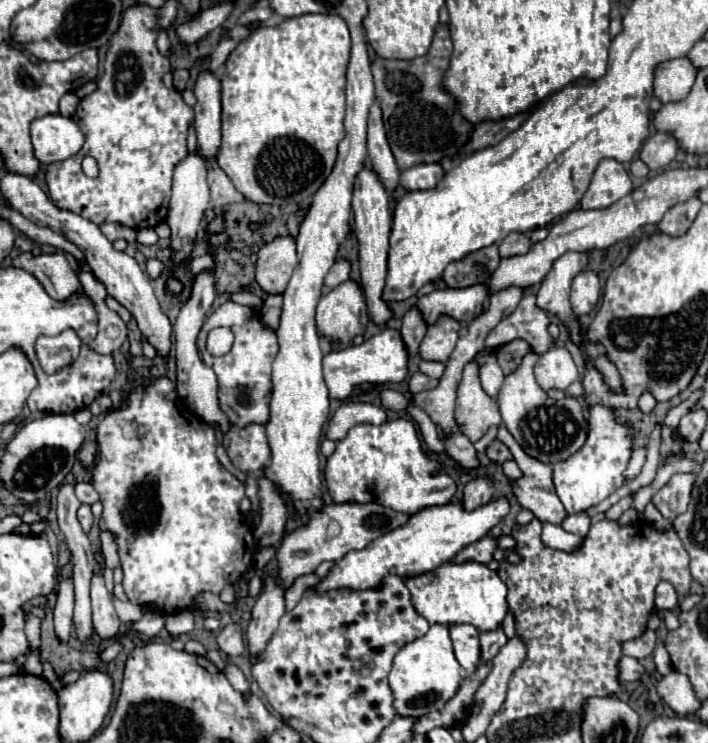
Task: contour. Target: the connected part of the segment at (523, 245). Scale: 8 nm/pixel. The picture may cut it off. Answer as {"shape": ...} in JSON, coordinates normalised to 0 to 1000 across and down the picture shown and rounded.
{"shape":[[[722,312],[708,328],[705,328],[705,342],[708,347],[722,347],[722,345],[736,345],[744,342],[750,334],[750,323],[736,315],[736,312]]]}

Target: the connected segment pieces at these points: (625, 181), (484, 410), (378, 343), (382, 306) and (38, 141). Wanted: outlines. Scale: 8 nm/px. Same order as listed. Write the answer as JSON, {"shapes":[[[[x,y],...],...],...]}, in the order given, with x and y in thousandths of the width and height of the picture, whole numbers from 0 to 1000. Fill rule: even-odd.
{"shapes":[[[[855,213],[846,218],[838,234],[838,242],[821,269],[821,280],[823,283],[857,280],[891,258],[894,258],[894,245],[880,221]]],[[[662,487],[645,522],[645,571],[654,571],[654,584],[674,595],[691,573],[708,573],[702,536],[685,530],[677,514],[674,487]]],[[[541,441],[532,452],[516,458],[510,466],[487,466],[470,468],[456,482],[456,506],[465,522],[465,533],[473,538],[487,538],[499,520],[521,514],[521,517],[544,517],[544,514],[569,514],[575,509],[578,474],[566,455],[566,447],[558,441]]],[[[513,229],[504,237],[501,258],[499,258],[499,288],[501,288],[501,318],[507,326],[507,363],[510,382],[518,401],[518,415],[532,439],[547,436],[555,428],[549,409],[541,404],[544,369],[547,369],[547,339],[549,339],[549,312],[552,312],[552,283],[549,283],[549,261],[535,245],[527,229]]],[[[86,153],[47,162],[44,186],[49,210],[58,221],[95,215],[120,194],[120,180],[114,180],[114,172],[100,159],[92,159]]]]}

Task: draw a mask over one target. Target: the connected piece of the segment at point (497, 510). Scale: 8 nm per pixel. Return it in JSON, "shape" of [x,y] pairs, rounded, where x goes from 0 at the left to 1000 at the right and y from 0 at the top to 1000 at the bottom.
{"shape":[[[699,670],[685,681],[677,681],[674,686],[657,686],[651,676],[648,678],[634,676],[629,681],[603,681],[600,686],[592,686],[589,692],[578,694],[572,708],[564,708],[561,713],[541,719],[513,740],[496,740],[487,751],[482,751],[473,759],[473,764],[456,778],[456,783],[445,789],[445,794],[448,797],[476,794],[476,791],[518,794],[518,791],[532,791],[547,773],[561,773],[566,778],[575,778],[575,775],[609,770],[617,762],[634,756],[657,735],[679,727],[716,692],[719,692],[716,670]]]}

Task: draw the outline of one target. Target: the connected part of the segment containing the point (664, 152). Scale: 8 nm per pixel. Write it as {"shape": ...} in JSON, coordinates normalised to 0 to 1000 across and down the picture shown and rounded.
{"shape":[[[925,178],[905,199],[903,205],[903,213],[919,226],[919,229],[928,229],[928,226],[939,226],[956,207],[959,197],[956,197],[956,188],[948,178]]]}

